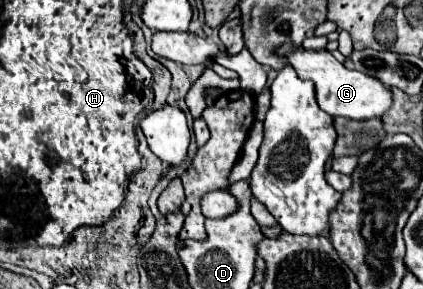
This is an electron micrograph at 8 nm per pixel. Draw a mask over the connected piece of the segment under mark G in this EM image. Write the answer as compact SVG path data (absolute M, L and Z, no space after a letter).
M287 42L275 48L275 54L283 56L287 64L297 72L299 78L311 80L315 84L317 104L329 116L345 116L345 118L363 120L363 118L377 118L379 114L383 114L383 110L391 108L391 92L379 80L347 70L327 50L305 50Z

